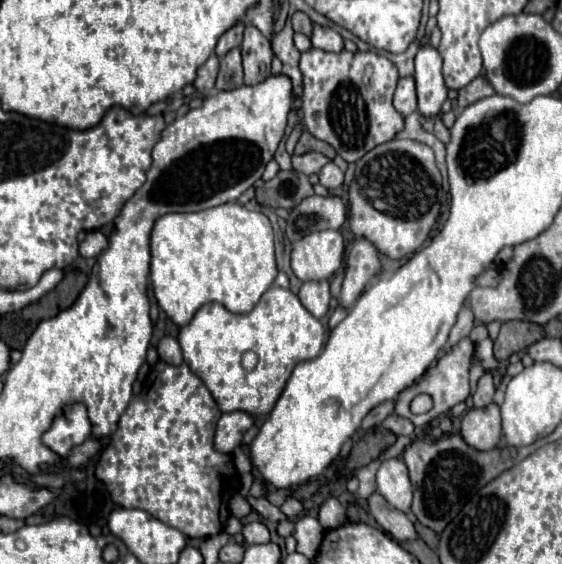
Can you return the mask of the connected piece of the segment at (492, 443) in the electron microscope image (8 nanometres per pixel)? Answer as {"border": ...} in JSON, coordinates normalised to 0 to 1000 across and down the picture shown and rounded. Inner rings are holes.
{"border":[[[868,716],[865,723],[840,723],[822,738],[819,759],[822,780],[854,798],[879,798],[890,784],[890,723],[883,716]]]}

